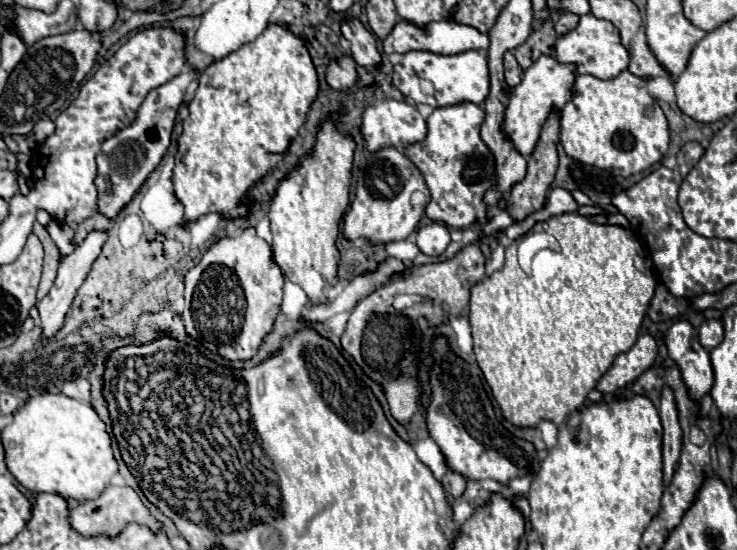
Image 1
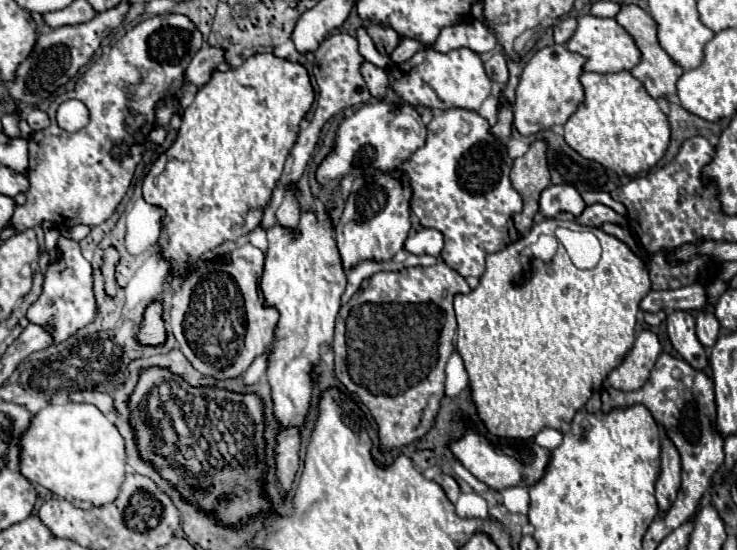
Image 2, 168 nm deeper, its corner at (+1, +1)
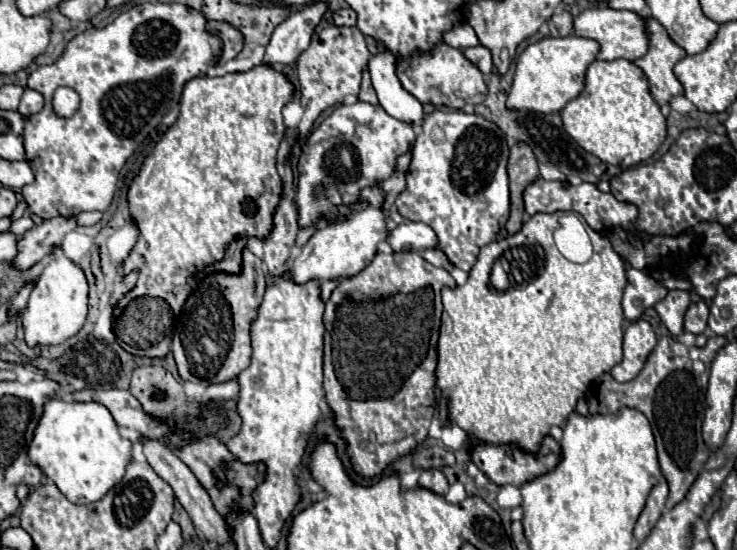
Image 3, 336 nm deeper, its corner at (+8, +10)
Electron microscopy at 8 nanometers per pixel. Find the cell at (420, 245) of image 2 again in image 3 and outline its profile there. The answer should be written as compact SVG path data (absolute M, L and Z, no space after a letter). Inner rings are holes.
M406 222L400 224L390 232L388 238L394 252L406 252L406 250L424 250L424 248L436 248L438 238L434 230L424 222Z

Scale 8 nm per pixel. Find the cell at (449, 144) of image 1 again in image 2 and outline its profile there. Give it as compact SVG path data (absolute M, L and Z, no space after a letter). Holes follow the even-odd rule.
M447 109L433 117L427 125L427 143L403 165L403 171L411 181L411 213L423 227L433 227L443 233L445 247L441 259L463 277L481 277L485 271L485 257L489 253L505 249L519 235L513 227L513 215L523 209L521 195L509 181L513 159L507 155L507 147L491 133L491 125L475 111Z

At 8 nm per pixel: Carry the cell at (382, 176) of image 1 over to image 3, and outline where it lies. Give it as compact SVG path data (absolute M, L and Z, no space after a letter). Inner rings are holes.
M368 186L364 190L360 190L358 202L368 202L368 206L364 210L358 212L350 212L346 216L342 216L342 220L334 220L334 222L320 222L318 230L312 234L312 238L306 242L306 246L302 248L300 256L292 262L292 276L294 282L304 284L308 280L340 280L340 278L348 278L358 274L364 266L368 266L372 262L372 258L376 256L378 244L388 240L388 228L386 228L386 212L384 212L384 192L382 186Z

